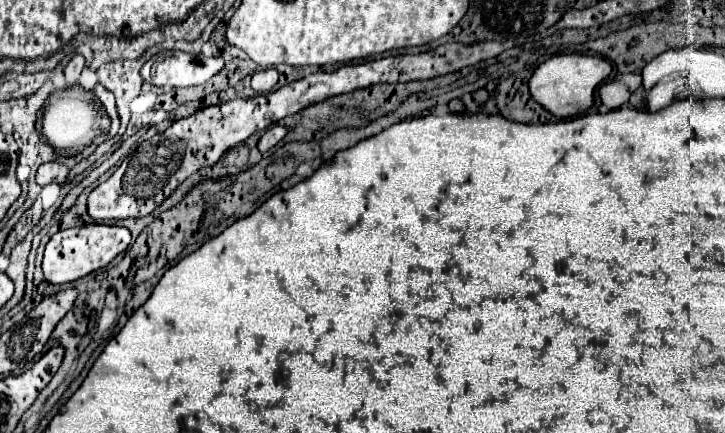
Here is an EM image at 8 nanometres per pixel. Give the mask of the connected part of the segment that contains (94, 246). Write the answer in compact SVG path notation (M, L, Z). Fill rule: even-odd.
M87 224L87 226L59 230L51 236L51 240L45 246L45 256L43 256L45 280L51 284L75 282L95 270L105 268L117 254L127 250L129 244L131 244L131 232L125 226Z

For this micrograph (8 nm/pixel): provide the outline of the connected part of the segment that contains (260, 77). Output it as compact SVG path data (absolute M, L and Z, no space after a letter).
M267 68L267 70L261 70L261 72L255 72L253 78L251 78L251 86L255 92L269 92L273 90L273 86L277 84L279 80L279 72L275 68Z

